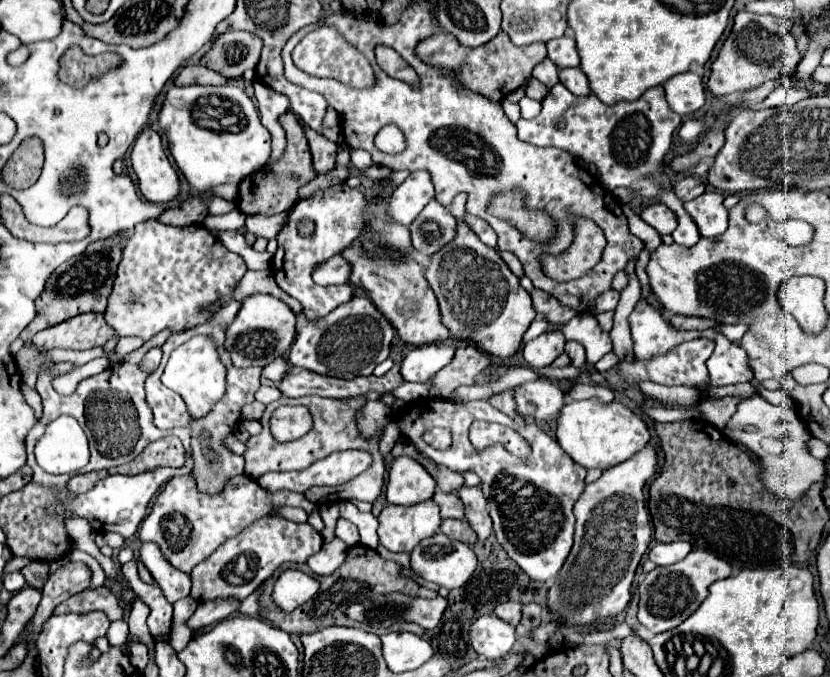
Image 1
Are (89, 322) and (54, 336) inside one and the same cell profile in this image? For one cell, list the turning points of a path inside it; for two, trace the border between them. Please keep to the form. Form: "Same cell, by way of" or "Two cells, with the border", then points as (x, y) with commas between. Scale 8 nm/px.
Same cell, by way of (72, 335)

